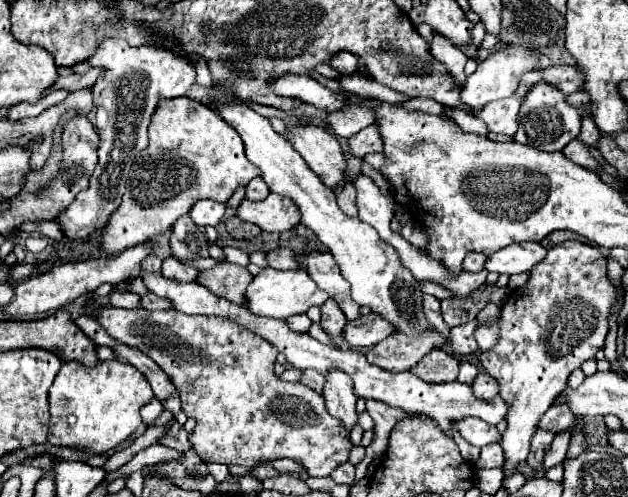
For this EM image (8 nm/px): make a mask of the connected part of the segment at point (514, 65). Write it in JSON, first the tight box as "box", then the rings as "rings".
{"box":[460,45,538,113],"rings":[[[506,45],[492,57],[478,63],[478,69],[468,77],[468,81],[462,87],[460,101],[466,103],[472,113],[476,113],[476,111],[480,111],[480,107],[484,107],[490,101],[510,97],[518,89],[520,77],[536,67],[538,67],[538,59],[536,59],[534,49],[526,49],[524,45]]]}

